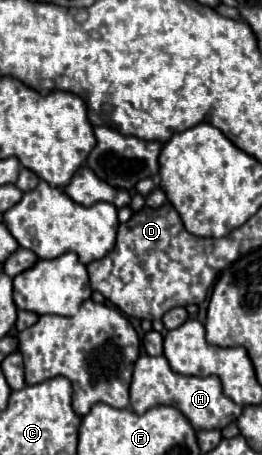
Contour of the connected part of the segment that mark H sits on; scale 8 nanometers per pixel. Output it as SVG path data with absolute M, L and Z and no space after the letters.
M146 353L136 361L136 367L134 367L134 377L132 377L132 385L130 385L130 405L138 415L146 413L148 409L152 409L156 405L172 405L188 417L188 421L192 423L192 427L196 431L224 429L226 425L236 421L242 413L242 407L236 405L232 399L228 399L222 393L222 383L218 377L214 377L214 375L186 377L186 375L172 371L166 357L152 357Z

